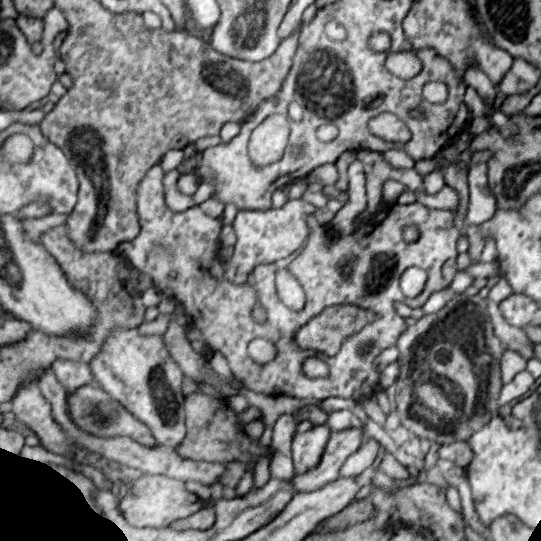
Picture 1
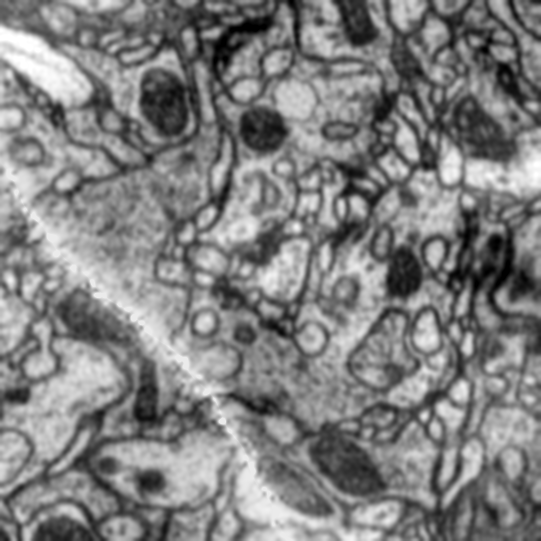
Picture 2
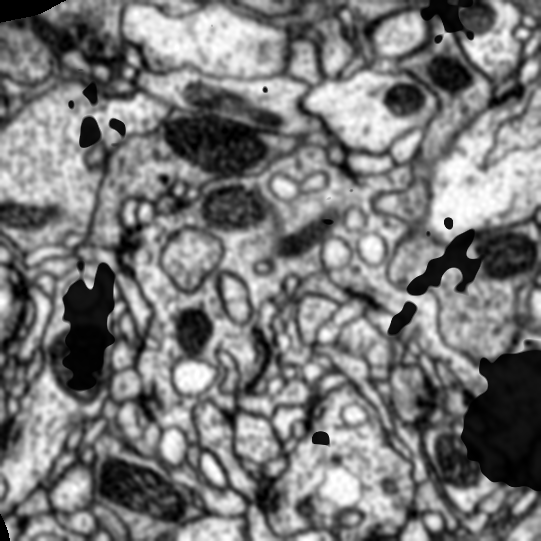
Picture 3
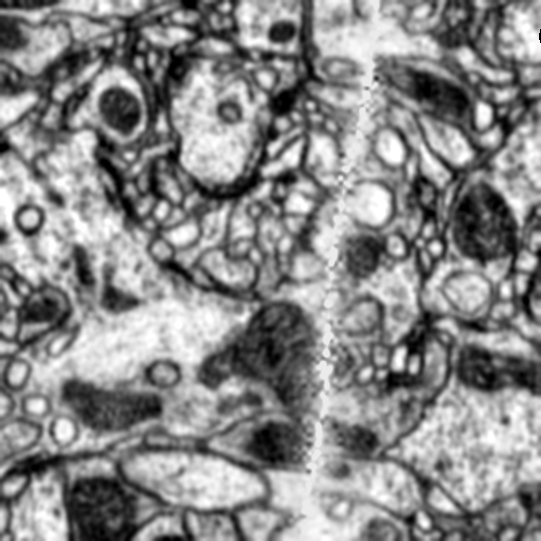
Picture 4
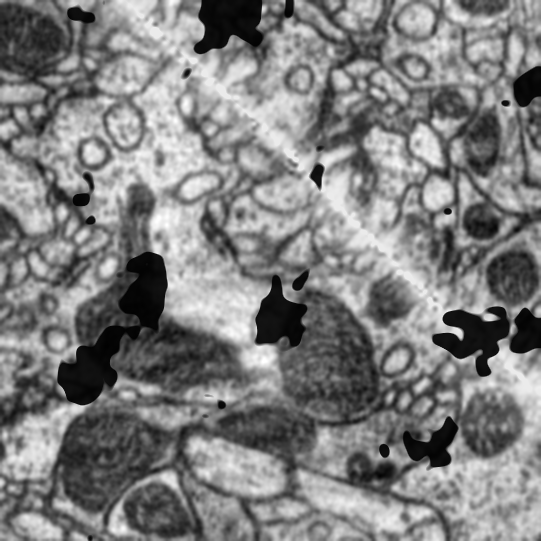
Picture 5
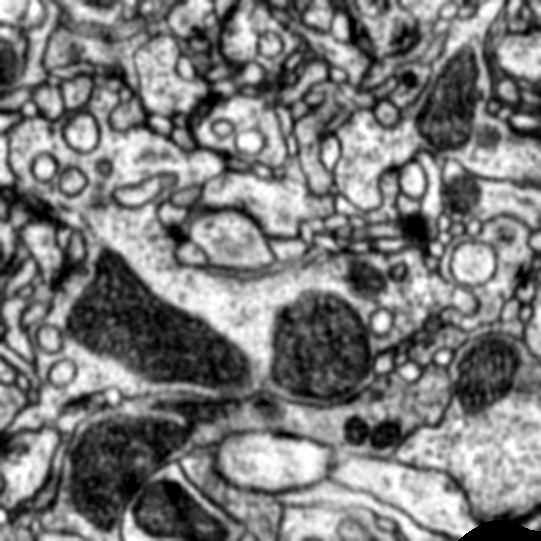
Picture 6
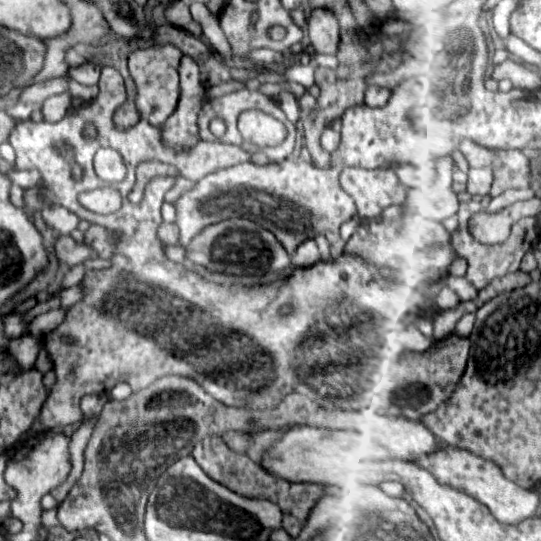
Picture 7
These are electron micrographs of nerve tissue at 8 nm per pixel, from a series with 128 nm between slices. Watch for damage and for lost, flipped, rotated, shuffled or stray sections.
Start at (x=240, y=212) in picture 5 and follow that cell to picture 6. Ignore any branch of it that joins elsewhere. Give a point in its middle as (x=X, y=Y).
(x=230, y=239)

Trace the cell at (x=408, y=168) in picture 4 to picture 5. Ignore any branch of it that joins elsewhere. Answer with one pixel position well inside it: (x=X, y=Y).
(x=445, y=220)

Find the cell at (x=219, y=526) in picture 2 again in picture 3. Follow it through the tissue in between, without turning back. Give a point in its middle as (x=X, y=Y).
(x=305, y=62)

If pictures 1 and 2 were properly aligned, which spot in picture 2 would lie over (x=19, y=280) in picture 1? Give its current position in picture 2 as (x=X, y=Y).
(x=110, y=469)

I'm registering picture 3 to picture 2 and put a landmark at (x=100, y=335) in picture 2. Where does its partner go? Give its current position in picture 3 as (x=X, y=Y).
(x=491, y=229)

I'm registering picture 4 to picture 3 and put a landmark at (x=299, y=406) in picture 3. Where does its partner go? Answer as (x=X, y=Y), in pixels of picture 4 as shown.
(x=266, y=180)

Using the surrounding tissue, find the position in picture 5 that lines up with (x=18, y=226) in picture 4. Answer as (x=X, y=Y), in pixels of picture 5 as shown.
(x=84, y=155)

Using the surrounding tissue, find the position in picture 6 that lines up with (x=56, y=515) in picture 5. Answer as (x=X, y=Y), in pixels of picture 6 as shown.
(x=63, y=527)

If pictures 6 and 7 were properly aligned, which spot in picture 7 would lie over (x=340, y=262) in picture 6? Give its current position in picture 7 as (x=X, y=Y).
(x=348, y=250)

